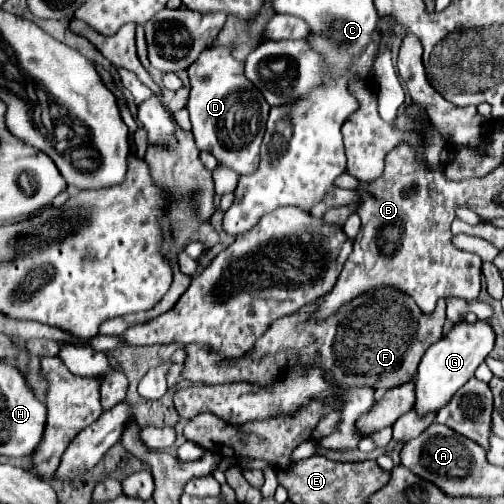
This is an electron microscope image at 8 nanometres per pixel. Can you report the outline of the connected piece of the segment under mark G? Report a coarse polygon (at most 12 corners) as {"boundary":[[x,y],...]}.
{"boundary":[[487,320],[455,324],[421,358],[419,416],[437,414],[493,350]]}

